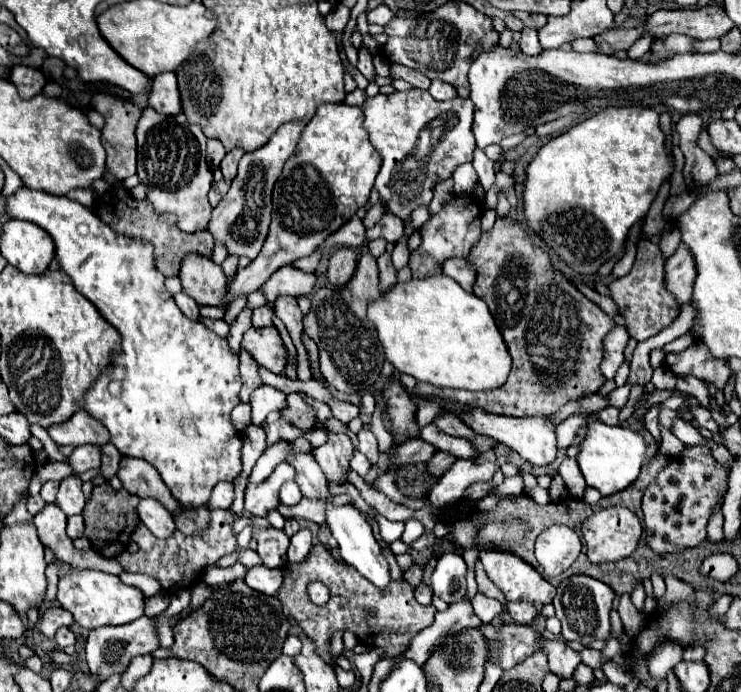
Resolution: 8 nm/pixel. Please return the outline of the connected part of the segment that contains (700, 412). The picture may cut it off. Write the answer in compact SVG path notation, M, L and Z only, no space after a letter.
M698 406L690 408L690 412L699 427L704 427L712 433L717 433L720 431L720 427L712 418L711 413L704 407Z

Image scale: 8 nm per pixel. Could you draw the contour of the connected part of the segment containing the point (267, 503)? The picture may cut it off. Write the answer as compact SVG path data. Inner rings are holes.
M281 463L265 480L265 483L251 483L247 479L244 494L244 509L257 517L265 517L269 509L277 507L277 491L282 482L295 480L295 470L287 463Z

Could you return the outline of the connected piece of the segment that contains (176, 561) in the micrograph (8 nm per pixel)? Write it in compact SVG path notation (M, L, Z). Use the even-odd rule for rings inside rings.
M213 509L211 527L207 529L207 533L185 537L183 533L175 531L175 535L171 535L171 539L155 539L155 535L151 535L151 531L147 531L147 527L143 527L143 523L141 523L133 533L133 541L139 545L139 551L133 557L127 557L127 553L125 553L125 555L119 555L117 559L125 571L145 573L145 575L155 577L165 591L167 589L169 591L185 589L199 579L201 571L207 565L213 565L223 555L233 553L237 549L237 535L233 531L233 521L235 521L235 513L223 511L223 509Z

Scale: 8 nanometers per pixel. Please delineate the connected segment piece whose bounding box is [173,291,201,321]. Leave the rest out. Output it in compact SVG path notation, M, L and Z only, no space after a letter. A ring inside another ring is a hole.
M181 291L181 293L173 295L173 297L175 297L175 303L179 305L179 309L183 311L183 315L187 315L191 321L199 321L199 319L201 319L201 315L199 315L199 305L197 305L189 295L185 295L185 293Z

